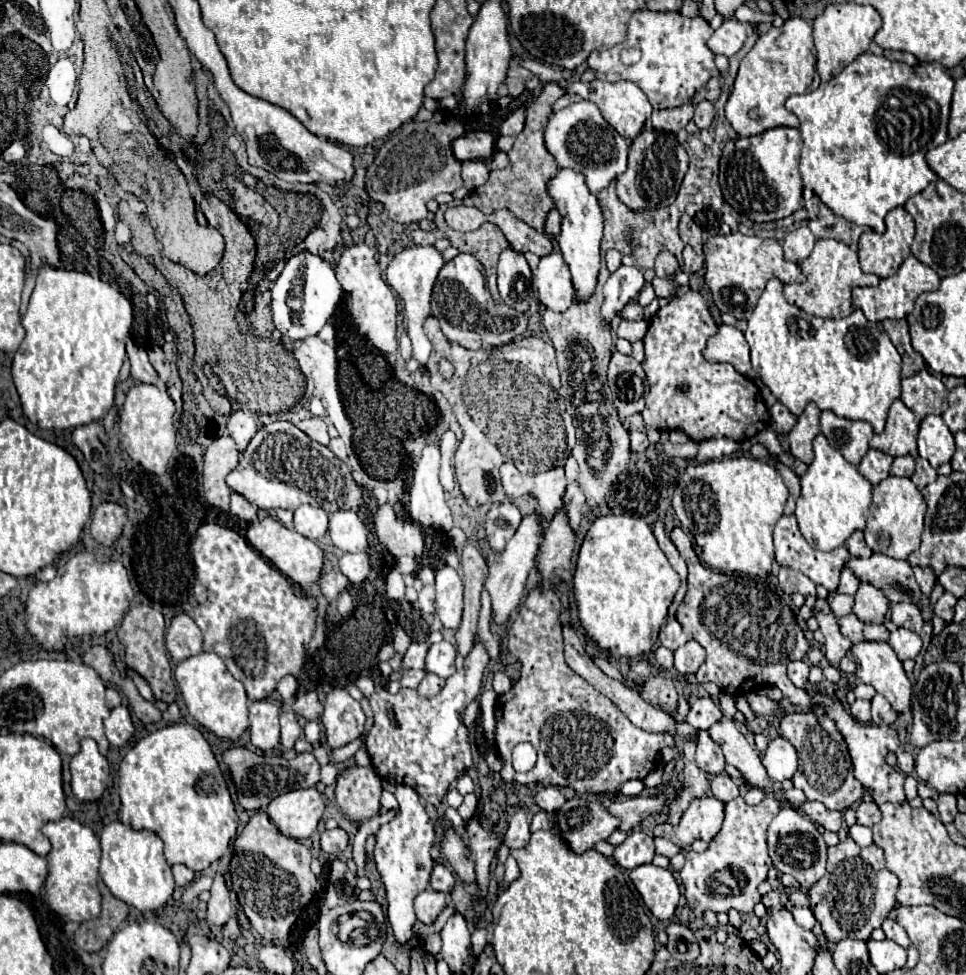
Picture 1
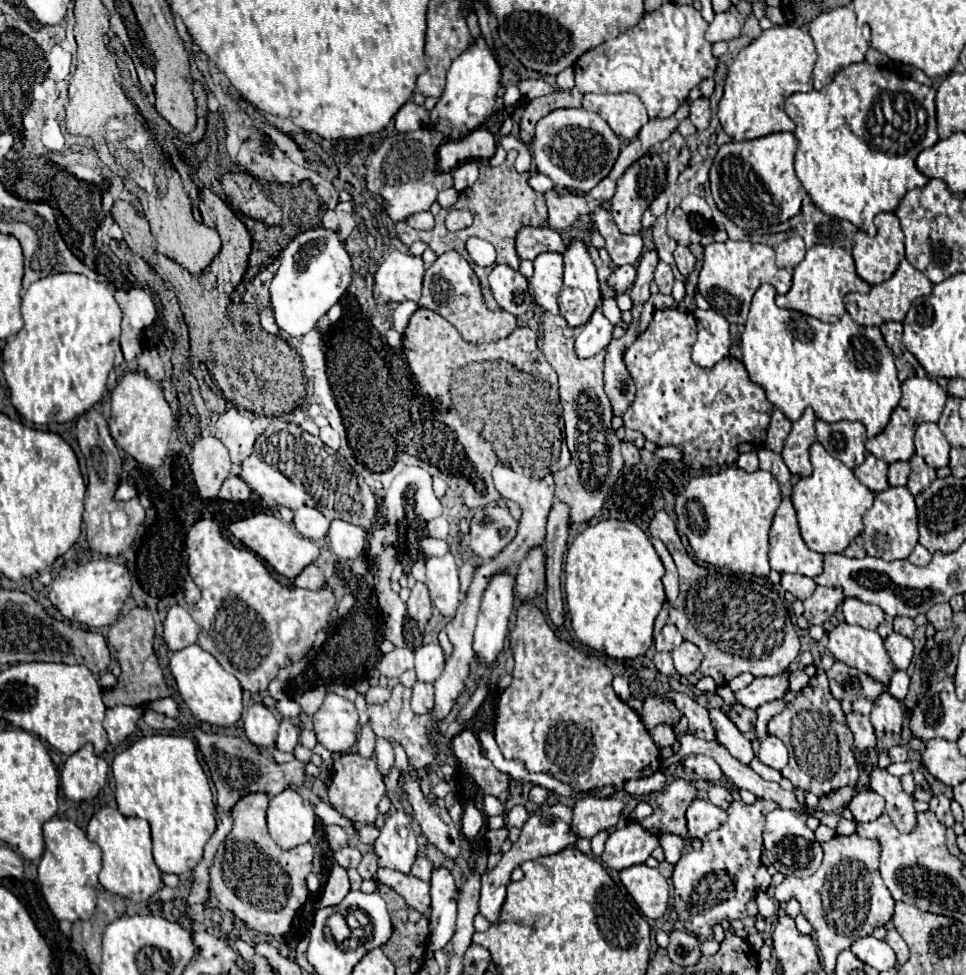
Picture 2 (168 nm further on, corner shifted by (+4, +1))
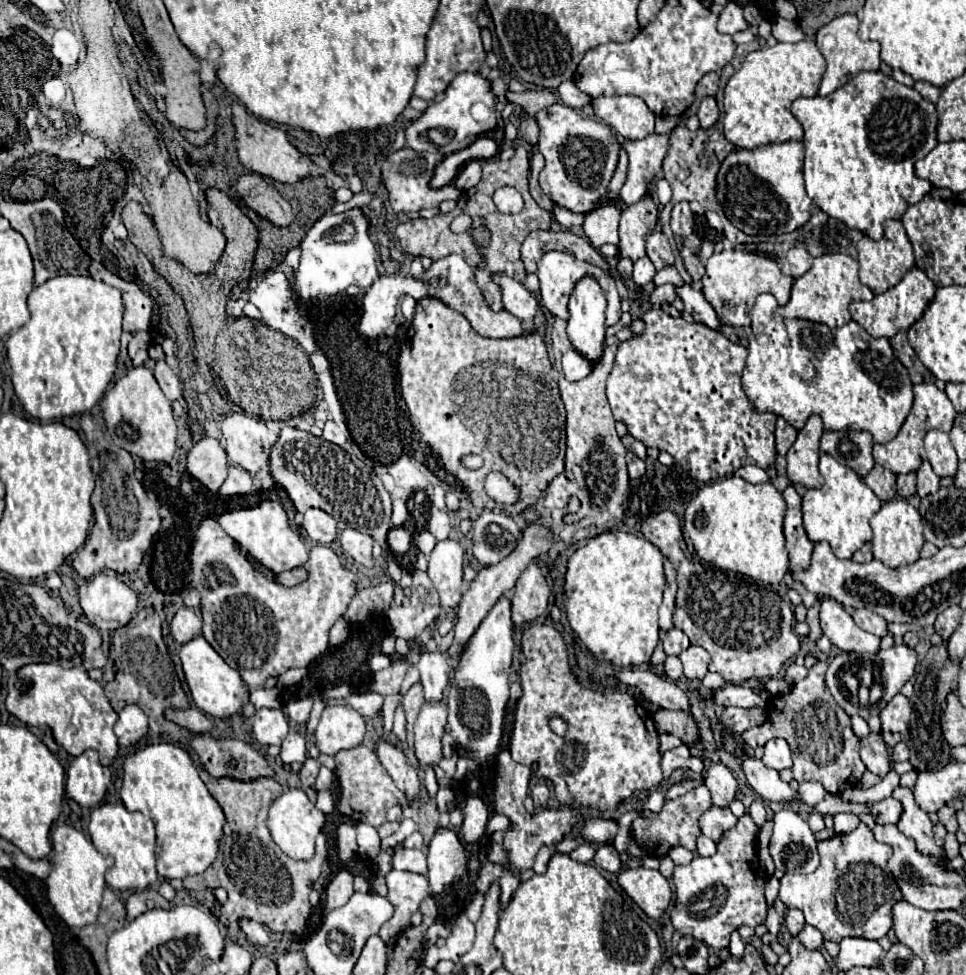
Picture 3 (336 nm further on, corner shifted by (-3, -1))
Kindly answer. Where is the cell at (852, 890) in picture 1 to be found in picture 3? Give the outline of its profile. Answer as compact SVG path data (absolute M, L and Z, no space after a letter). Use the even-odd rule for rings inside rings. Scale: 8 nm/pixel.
M859 823L859 827L849 835L835 835L833 839L819 841L819 853L821 853L821 865L811 875L791 875L785 873L781 877L781 889L779 899L787 907L797 907L803 911L805 921L819 929L823 933L825 941L839 943L845 937L867 937L867 939L881 939L887 935L887 931L893 925L893 905L901 901L901 891L893 879L893 875L887 871L887 859L891 857L891 847L885 843L875 841L871 835L871 829L865 823Z

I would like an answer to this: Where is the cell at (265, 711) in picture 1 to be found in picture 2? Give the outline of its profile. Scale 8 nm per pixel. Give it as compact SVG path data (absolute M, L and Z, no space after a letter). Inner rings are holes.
M262 703L248 707L248 711L244 715L246 737L258 747L268 747L268 745L276 743L278 725L280 723L274 717L274 713L268 707L264 707Z

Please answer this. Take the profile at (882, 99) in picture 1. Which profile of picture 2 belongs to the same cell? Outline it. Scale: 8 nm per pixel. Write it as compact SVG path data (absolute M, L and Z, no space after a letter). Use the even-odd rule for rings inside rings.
M866 61L852 63L850 67L842 69L836 73L834 81L820 91L790 95L786 99L786 113L796 123L794 135L798 139L794 167L804 191L812 197L814 205L826 215L850 221L874 237L874 217L878 213L892 213L908 191L928 183L928 179L916 169L914 161L920 151L932 147L938 141L934 95L934 87L926 87L918 81L900 77L886 67L876 67ZM896 99L900 99L898 107L912 109L908 125L904 125L902 119L898 123Z

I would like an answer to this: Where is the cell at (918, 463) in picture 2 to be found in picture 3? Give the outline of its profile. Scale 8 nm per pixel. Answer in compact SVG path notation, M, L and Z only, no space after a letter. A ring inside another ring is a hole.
M923 461L917 471L917 495L925 497L929 493L935 493L939 489L939 477L935 475L929 461Z

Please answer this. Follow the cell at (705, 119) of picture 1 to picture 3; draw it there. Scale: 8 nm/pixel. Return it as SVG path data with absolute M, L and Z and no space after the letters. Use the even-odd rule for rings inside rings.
M705 97L699 105L699 111L697 111L697 117L701 121L701 127L707 129L707 127L713 127L717 117L719 117L719 109L717 109L717 103L715 103L715 97Z

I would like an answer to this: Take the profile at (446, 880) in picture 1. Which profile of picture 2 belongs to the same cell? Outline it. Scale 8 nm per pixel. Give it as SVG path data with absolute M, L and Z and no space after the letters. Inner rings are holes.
M418 855L416 861L414 861L414 865L412 865L412 875L418 877L418 879L422 879L422 881L430 881L430 875L432 875L432 863L430 863L426 857Z

